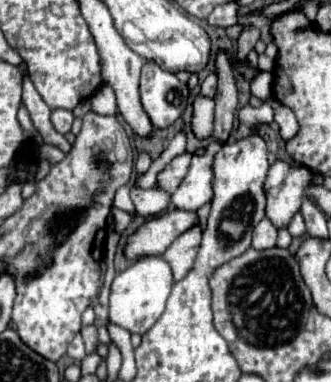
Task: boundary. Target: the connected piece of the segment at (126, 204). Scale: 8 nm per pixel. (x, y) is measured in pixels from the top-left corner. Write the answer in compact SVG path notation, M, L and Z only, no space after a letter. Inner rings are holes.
M126 184L126 186L122 186L118 192L116 192L116 198L114 198L114 206L116 208L120 208L120 210L124 210L124 212L130 212L132 216L136 216L136 208L134 208L134 204L132 204L132 200L130 200L130 184Z

